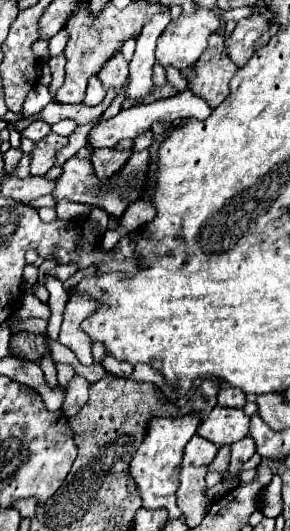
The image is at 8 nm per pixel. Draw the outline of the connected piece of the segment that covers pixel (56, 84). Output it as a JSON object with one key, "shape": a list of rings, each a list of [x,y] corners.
{"shape":[[[59,54],[59,56],[49,58],[49,66],[51,66],[51,74],[53,74],[53,82],[49,86],[49,92],[55,94],[61,88],[61,82],[65,78],[65,56]]]}

